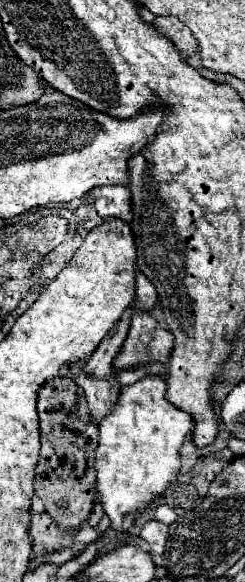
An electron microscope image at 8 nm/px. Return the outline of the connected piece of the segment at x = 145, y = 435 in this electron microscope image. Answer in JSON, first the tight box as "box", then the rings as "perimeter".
{"box":[96,375,194,531],"perimeter":[[[146,375],[134,385],[126,385],[120,389],[116,403],[110,413],[100,421],[100,443],[96,449],[96,489],[102,495],[104,513],[112,519],[112,527],[120,531],[122,517],[126,513],[144,511],[158,495],[164,493],[168,483],[176,477],[180,469],[180,447],[186,435],[192,431],[194,419],[190,413],[180,411],[172,403],[166,401],[166,381],[162,375]]]}

